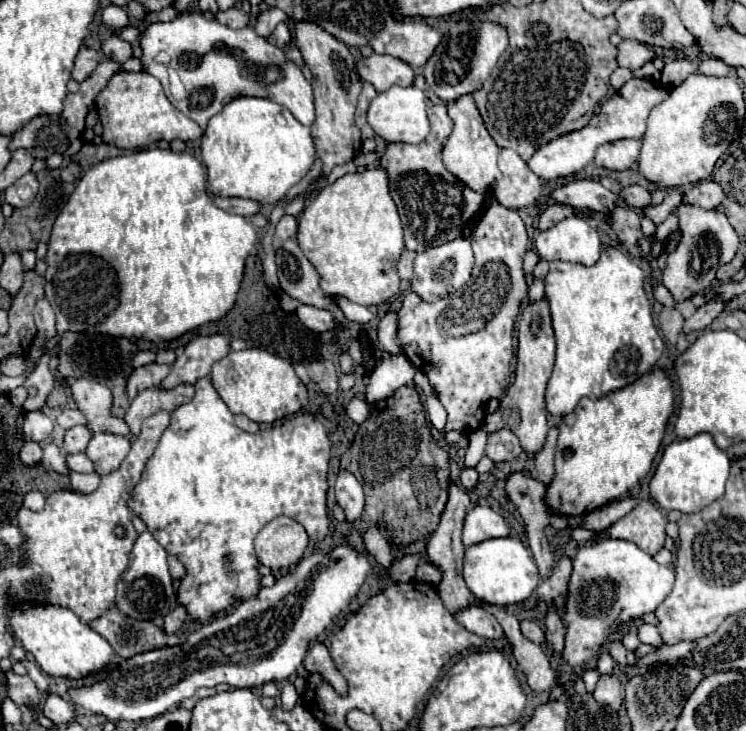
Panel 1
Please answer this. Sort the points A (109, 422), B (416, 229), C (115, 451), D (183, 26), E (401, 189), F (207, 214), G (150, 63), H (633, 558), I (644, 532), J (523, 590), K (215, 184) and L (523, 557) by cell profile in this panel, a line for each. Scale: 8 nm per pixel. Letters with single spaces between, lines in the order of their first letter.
A
B E
C
D G
F
H
I
J L
K

